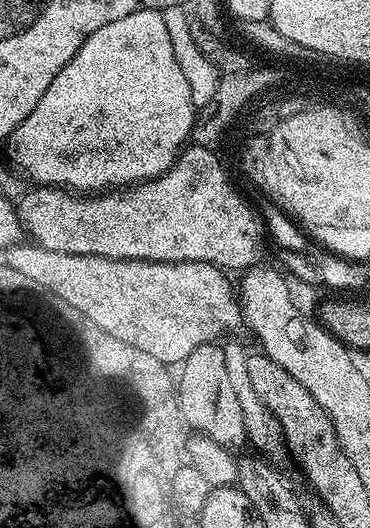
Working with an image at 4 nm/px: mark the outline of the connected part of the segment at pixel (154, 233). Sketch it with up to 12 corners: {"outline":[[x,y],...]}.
{"outline":[[190,144],[151,182],[34,186],[23,231],[52,252],[259,265],[264,230]]}

